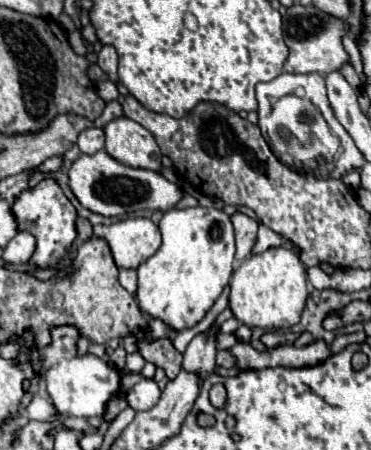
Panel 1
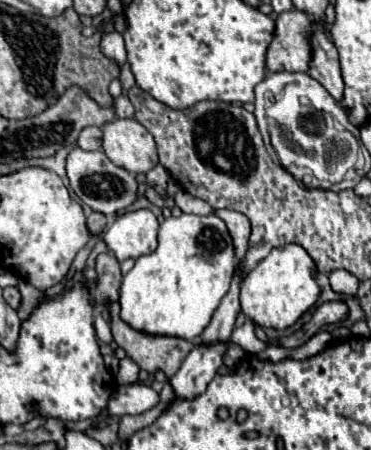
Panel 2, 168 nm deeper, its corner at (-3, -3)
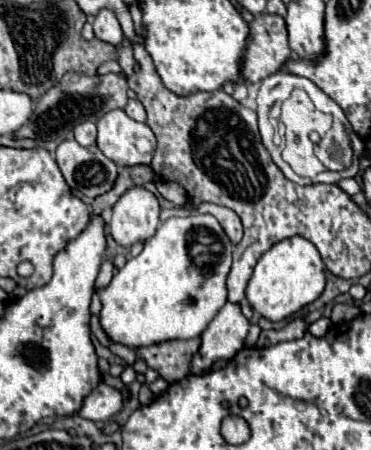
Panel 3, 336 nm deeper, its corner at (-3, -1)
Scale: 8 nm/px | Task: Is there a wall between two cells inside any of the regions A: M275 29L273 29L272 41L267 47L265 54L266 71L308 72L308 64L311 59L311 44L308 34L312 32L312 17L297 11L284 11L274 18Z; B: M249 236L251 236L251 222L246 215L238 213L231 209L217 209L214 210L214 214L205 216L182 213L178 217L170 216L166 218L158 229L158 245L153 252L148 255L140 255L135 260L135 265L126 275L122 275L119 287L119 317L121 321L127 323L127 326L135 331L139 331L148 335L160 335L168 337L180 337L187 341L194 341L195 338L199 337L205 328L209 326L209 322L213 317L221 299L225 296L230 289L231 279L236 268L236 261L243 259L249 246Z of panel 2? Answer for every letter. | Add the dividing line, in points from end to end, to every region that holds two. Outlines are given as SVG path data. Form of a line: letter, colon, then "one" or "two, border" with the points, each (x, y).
A: one
B: two, border (214, 214), (224, 223), (231, 237), (233, 252), (238, 259)

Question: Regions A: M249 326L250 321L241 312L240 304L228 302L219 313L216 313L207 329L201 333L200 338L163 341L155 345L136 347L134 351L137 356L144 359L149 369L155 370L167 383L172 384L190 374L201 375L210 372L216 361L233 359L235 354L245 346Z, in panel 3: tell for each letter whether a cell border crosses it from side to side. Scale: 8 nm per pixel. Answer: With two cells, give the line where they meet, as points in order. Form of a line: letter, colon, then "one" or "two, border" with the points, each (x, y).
A: two, border (200, 338), (198, 348), (189, 361), (190, 373)

